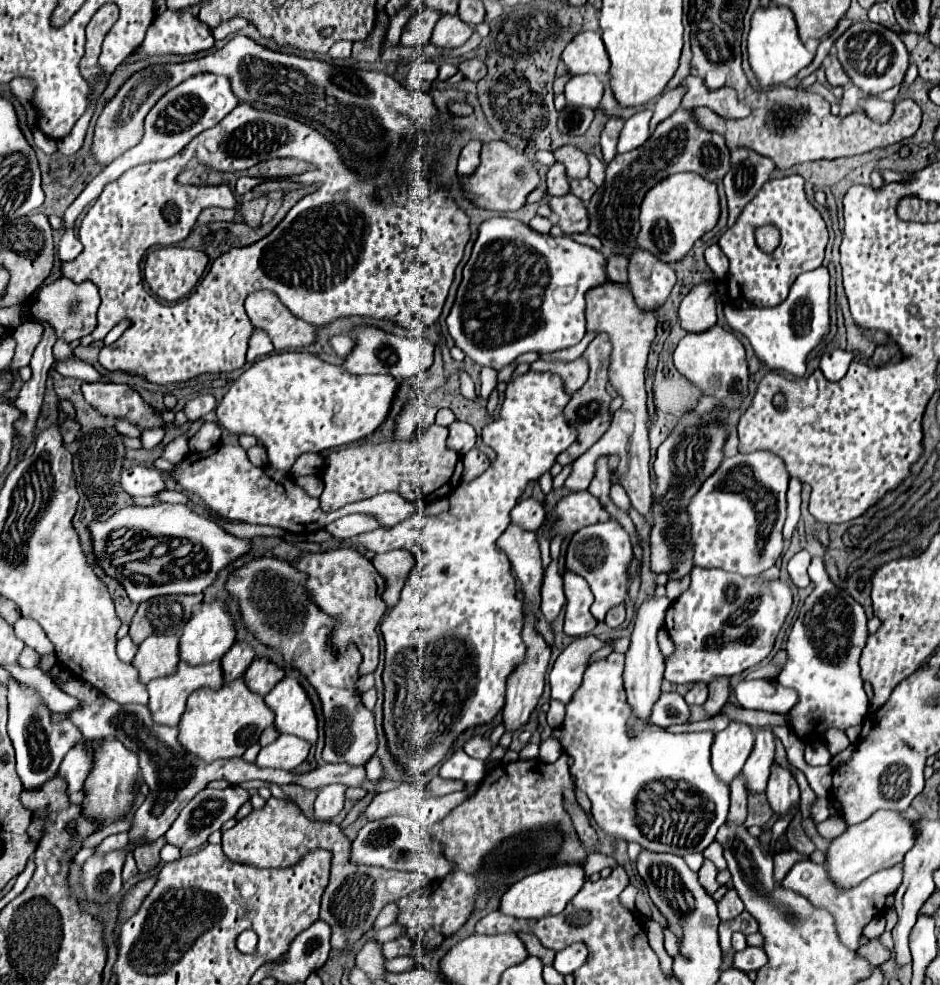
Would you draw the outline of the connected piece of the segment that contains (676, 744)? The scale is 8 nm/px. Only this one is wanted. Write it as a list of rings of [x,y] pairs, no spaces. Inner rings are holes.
[[[611,652],[607,658],[591,662],[585,670],[583,684],[567,704],[567,714],[561,726],[561,744],[573,758],[571,774],[575,776],[575,784],[589,796],[593,804],[591,814],[607,834],[627,842],[637,842],[651,852],[669,852],[677,856],[703,852],[715,840],[719,826],[725,824],[729,814],[729,784],[717,778],[709,762],[713,732],[703,730],[689,734],[671,734],[659,726],[641,726],[637,730],[637,736],[629,738],[629,704],[625,702],[621,680],[623,662],[625,656],[621,652]]]

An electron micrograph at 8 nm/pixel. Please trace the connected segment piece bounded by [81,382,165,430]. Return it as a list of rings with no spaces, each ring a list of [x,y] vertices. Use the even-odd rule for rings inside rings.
[[[83,382],[81,392],[85,400],[107,418],[127,418],[141,430],[153,426],[165,428],[165,422],[153,414],[151,406],[147,406],[131,386],[113,382]]]

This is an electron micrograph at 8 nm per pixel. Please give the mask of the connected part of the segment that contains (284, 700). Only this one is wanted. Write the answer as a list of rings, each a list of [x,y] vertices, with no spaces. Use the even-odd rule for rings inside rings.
[[[285,676],[265,696],[265,702],[275,712],[275,726],[281,734],[297,734],[303,740],[317,742],[317,716],[297,678]]]

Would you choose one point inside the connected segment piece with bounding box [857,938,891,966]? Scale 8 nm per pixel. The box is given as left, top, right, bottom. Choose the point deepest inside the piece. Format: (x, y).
(875, 952)

